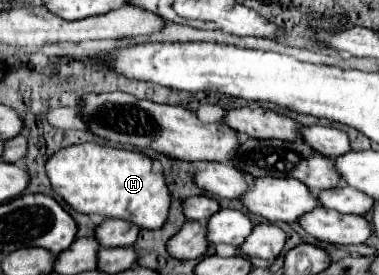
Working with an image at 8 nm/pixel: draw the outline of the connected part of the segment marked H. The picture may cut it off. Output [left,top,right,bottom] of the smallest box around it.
[45,142,171,230]

